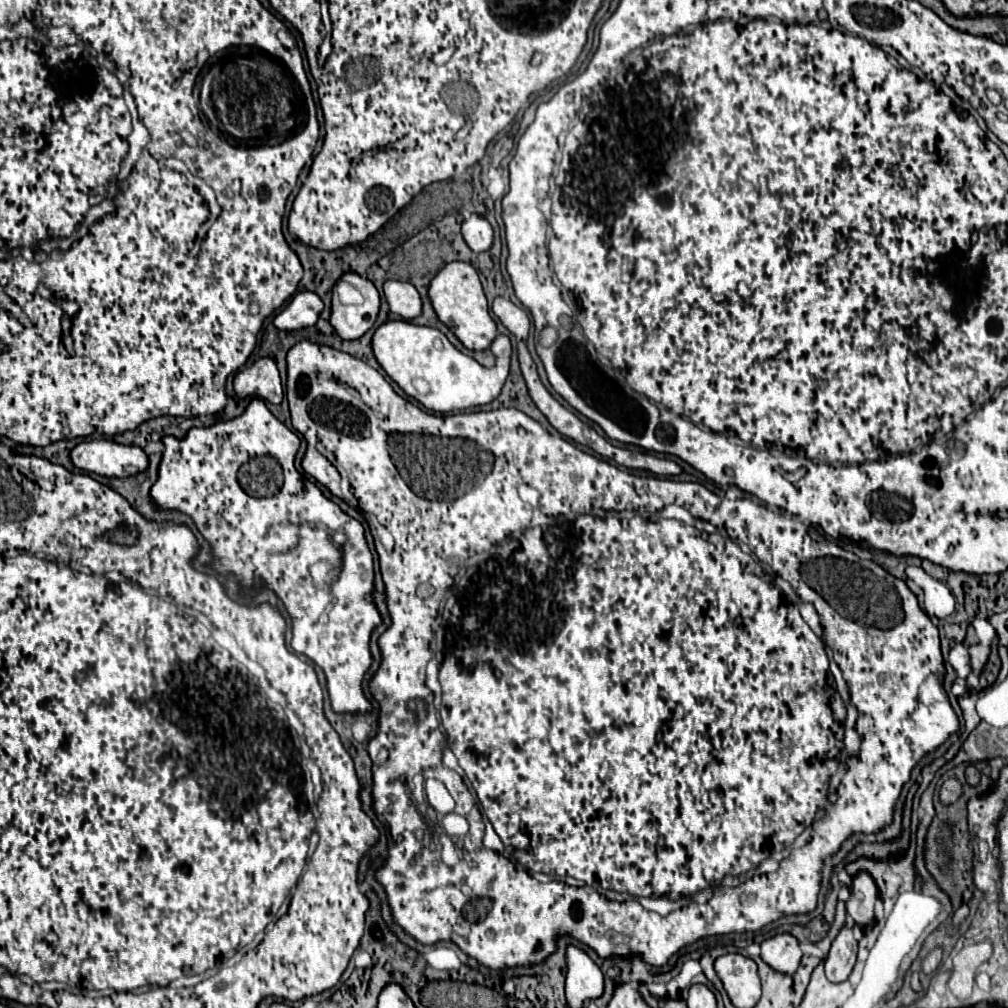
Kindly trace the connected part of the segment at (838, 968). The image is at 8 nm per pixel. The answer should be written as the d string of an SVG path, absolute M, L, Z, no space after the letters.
M844 927L840 935L834 939L832 949L824 961L826 979L830 983L842 983L850 977L852 967L856 963L856 949L858 949L858 943L852 937L852 931Z

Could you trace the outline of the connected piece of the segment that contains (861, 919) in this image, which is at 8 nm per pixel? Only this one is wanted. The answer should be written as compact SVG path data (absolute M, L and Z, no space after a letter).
M860 873L852 883L850 901L846 905L848 915L856 925L868 929L874 923L874 903L878 899L878 887L868 873Z

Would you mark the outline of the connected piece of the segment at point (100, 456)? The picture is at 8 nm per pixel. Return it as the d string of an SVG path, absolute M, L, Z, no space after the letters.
M92 439L78 443L72 449L72 463L84 471L104 477L130 477L146 471L150 459L142 447Z

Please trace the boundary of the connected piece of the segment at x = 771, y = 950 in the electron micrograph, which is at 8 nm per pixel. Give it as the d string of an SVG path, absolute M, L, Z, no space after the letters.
M776 935L762 943L762 961L774 971L794 975L802 959L798 941L792 935Z

